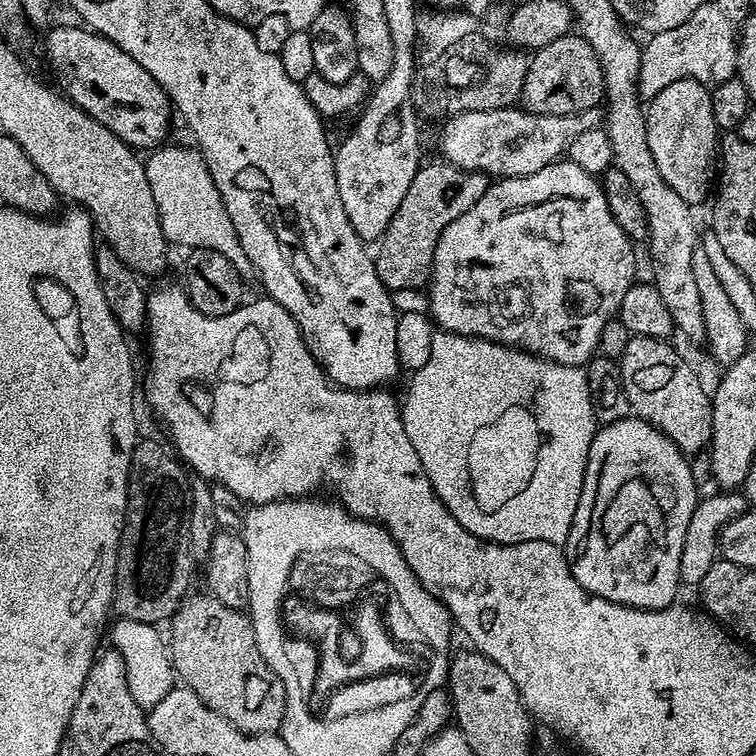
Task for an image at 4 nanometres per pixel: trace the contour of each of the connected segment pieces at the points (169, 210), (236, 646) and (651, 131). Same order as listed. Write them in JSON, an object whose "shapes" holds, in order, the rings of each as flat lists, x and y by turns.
{"shapes":[[[169,143,160,146,147,157,144,169,154,194,154,206,158,206,158,218,169,245,185,244,185,249,213,248,225,256,241,274,253,271,246,250,242,250,234,222,220,197,220,191,208,173,208,164,195,147,183,148]],[[203,594,181,600,172,615,170,655,177,677,214,714,230,722,239,732,276,734,284,723,285,701,268,700,272,696,274,677,258,650,251,615,223,604,217,596]],[[693,79,670,82,646,108,650,154,662,170,662,178,687,204,696,206,708,192,708,179,713,179,712,155,716,152,718,129,714,122,712,93,707,83]]]}

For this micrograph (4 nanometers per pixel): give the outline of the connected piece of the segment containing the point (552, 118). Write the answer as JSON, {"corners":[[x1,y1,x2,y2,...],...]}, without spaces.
{"corners":[[500,108,498,111,468,111,463,112,460,115,451,117,448,121,448,136,446,138,446,144,444,146,446,152,445,159,455,165,456,168,460,168,467,172,481,172,484,175,494,178,507,178,509,176,528,176,530,173,536,173,540,169,544,169,546,165,555,163,567,149,572,139,579,135,581,132,587,131,588,123,586,124,585,117,582,116,558,116,558,115,538,115,533,112,529,112,522,108]]}

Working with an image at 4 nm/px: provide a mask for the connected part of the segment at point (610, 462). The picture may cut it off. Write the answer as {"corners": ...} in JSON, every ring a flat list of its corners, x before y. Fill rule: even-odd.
{"corners":[[627,418,597,427,596,436,590,442,588,461,584,471,584,485,578,502,578,510,574,514,570,537,571,547,576,547,576,553,571,553,570,556,572,576,578,582,578,586,582,586,582,590,586,590,591,596,606,598,612,604,625,604,627,608,667,608,677,599,676,587,680,588,682,584,679,560,682,558,683,543,686,542,687,526,698,503,696,480,692,477,692,468,688,465,688,460,689,457,680,451,680,447,666,433,649,424,647,420]]}

